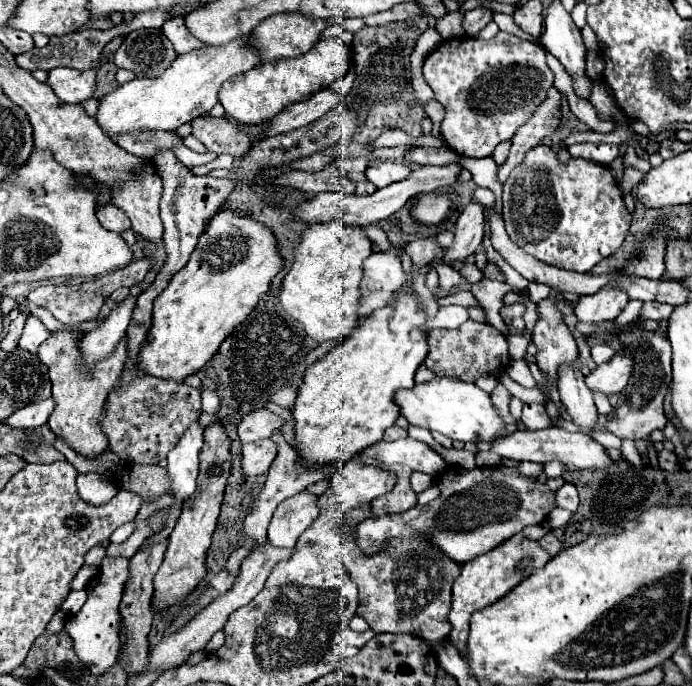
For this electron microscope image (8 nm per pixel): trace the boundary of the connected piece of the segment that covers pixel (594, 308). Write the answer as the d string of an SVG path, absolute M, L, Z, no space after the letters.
M610 281L596 295L580 297L574 311L576 311L578 321L602 323L602 321L616 319L624 311L626 303L628 303L628 295L626 293L620 293L618 281Z

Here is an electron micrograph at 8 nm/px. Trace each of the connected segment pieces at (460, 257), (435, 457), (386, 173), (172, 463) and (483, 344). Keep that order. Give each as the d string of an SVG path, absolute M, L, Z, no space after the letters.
M468 203L456 221L454 243L446 249L442 263L452 267L452 263L456 263L456 261L462 263L468 255L472 255L474 249L482 243L484 225L486 225L484 207L480 207L476 203Z
M412 437L398 439L392 443L378 441L378 443L370 445L368 449L364 449L362 455L374 463L380 463L380 465L404 463L410 469L420 471L420 473L428 473L432 477L440 475L446 469L446 461L430 445L416 441Z
M372 161L364 173L368 181L374 183L376 187L386 187L390 183L396 183L408 177L410 167L404 163L394 163L394 161Z
M196 419L186 431L184 437L168 453L168 479L170 495L176 501L188 499L196 489L198 477L198 453L204 445L204 425Z
M468 319L458 329L432 329L428 333L428 359L424 365L438 377L458 377L462 381L476 381L482 375L498 375L510 365L508 339L490 323L476 323Z

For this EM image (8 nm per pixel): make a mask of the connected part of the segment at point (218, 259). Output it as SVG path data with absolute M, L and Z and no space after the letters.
M222 211L212 217L208 229L200 235L194 253L184 269L180 269L168 283L168 287L156 297L152 327L148 341L140 347L140 369L152 377L172 379L182 383L188 375L198 373L218 351L220 343L240 325L264 297L272 277L282 269L282 257L276 249L274 233L262 223L252 221L242 211Z

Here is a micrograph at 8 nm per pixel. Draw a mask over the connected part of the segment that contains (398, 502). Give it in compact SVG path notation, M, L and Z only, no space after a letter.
M396 465L396 469L392 469L398 477L396 481L396 487L382 495L382 497L376 497L370 507L372 507L372 515L380 517L380 515L390 515L390 513L402 513L402 511L408 511L410 507L416 505L416 493L412 491L410 487L410 473L404 465Z

